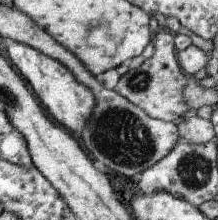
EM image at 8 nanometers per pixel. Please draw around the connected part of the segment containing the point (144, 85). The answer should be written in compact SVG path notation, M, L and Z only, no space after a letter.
M161 28L156 34L153 34L151 42L154 45L154 54L140 67L120 76L114 90L152 118L166 122L177 121L189 108L182 94L189 76L182 71L179 65L173 32L167 28Z

